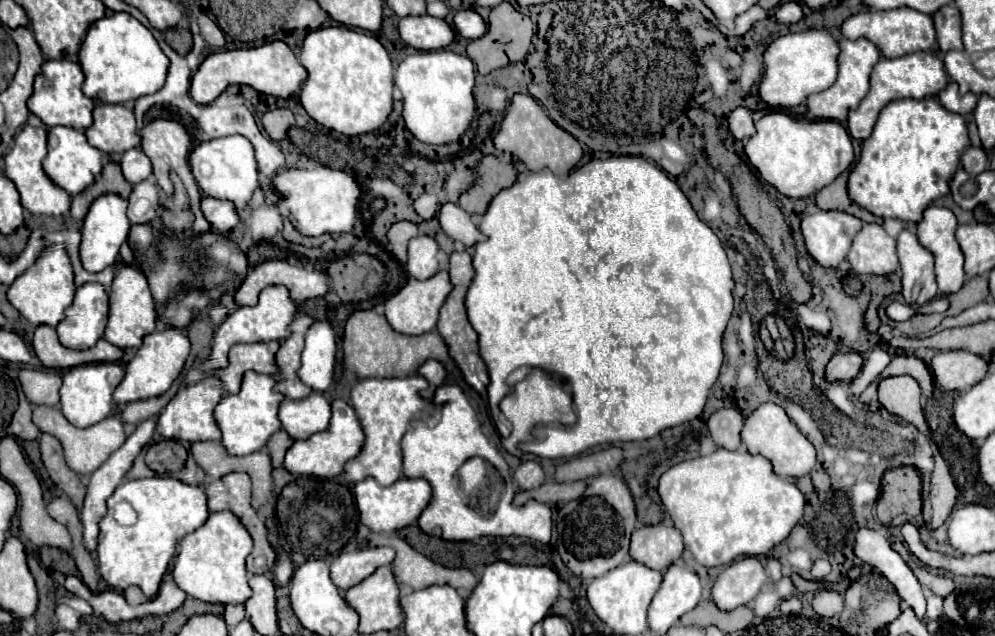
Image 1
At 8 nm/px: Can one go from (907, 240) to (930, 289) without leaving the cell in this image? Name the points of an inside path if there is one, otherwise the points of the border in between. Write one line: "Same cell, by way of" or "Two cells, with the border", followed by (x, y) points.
Same cell, by way of (929, 270)

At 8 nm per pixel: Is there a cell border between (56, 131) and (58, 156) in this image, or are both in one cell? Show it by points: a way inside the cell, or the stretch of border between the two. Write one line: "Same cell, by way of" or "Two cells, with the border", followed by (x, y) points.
Same cell, by way of (65, 140), (57, 151)

